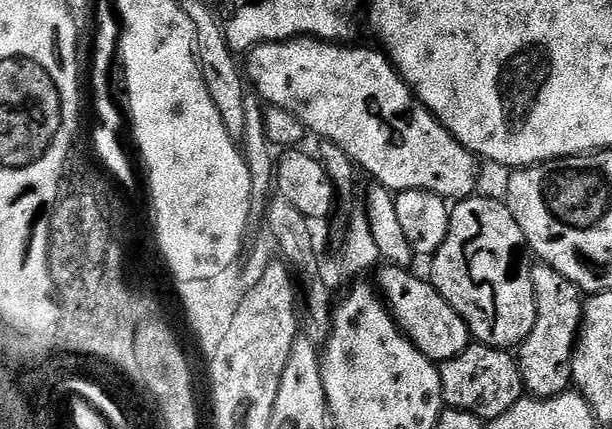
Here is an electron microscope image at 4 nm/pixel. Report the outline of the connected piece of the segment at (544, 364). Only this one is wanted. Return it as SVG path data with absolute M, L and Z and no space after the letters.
M536 262L532 266L531 280L533 281L533 293L537 305L537 317L529 337L525 337L525 341L520 343L517 348L519 376L523 382L524 392L528 396L536 399L552 399L563 394L572 386L571 353L579 335L579 325L583 322L585 299L578 287L573 286L565 277L561 277L561 273L557 273L557 269L553 269L547 263Z

